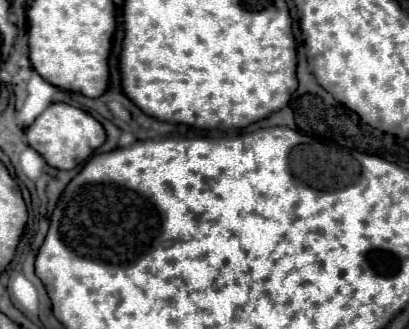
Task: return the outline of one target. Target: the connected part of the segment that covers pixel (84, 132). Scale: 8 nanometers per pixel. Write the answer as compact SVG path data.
M67 103L49 105L35 119L35 123L27 127L29 145L55 169L75 169L77 165L85 163L105 143L105 139L105 129L95 117Z

